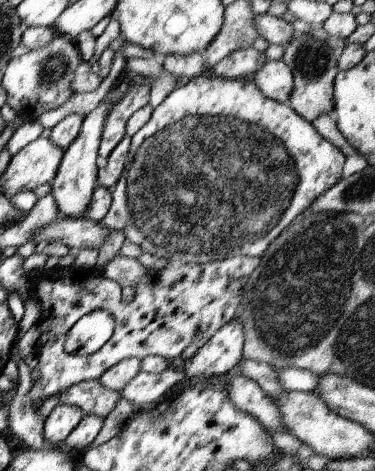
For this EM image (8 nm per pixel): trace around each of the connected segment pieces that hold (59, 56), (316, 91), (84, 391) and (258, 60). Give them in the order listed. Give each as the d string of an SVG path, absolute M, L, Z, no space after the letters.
M59 33L46 46L30 50L19 58L12 58L4 70L1 84L8 96L7 104L16 111L21 120L33 119L59 108L74 94L71 84L77 74L76 68L81 66L82 60L74 41Z
M296 34L290 43L284 46L281 60L286 62L294 72L294 92L288 104L306 121L314 121L328 111L334 110L334 91L336 76L339 75L339 64L334 50L324 41L316 40L312 34Z
M99 380L70 386L60 394L60 403L80 408L85 415L107 417L120 399L120 393L105 388Z
M254 47L236 50L216 64L211 74L222 79L251 78L267 60L264 52Z

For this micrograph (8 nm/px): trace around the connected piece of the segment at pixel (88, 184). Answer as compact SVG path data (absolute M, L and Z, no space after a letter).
M126 73L117 80L107 96L97 104L93 112L90 112L85 117L80 133L67 147L67 150L64 151L63 161L59 165L59 172L56 174L51 192L56 200L58 211L63 216L81 217L90 210L93 194L98 186L100 170L98 168L99 147L102 143L103 131L115 103L118 103L124 92L132 86L133 80L137 80L137 78Z

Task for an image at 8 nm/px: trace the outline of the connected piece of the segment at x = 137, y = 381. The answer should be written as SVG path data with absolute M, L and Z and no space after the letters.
M172 365L160 373L141 371L124 388L122 395L132 404L148 404L166 397L184 378L184 372L174 369Z

